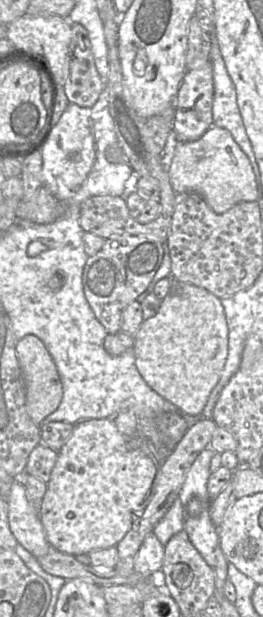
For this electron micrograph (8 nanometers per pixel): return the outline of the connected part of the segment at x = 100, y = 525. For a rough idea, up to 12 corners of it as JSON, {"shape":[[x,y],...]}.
{"shape":[[112,418],[73,425],[39,518],[52,547],[116,547],[165,459]]}

